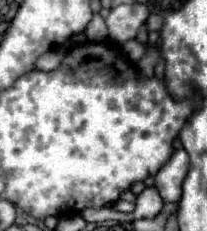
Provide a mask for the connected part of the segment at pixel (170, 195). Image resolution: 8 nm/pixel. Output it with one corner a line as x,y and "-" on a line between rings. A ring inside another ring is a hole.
178,148
172,152
170,160
154,176
154,184
164,202
178,202
182,196
182,180
188,170
188,154

